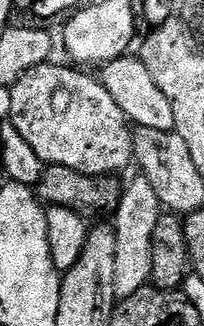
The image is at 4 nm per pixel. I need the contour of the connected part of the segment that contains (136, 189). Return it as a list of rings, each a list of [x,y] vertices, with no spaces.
[[[143,176],[123,185],[120,193],[120,205],[114,214],[114,227],[118,238],[118,254],[114,254],[114,290],[117,297],[123,298],[138,290],[149,287],[154,266],[152,239],[154,226],[158,226],[162,215],[162,205],[154,186]]]

